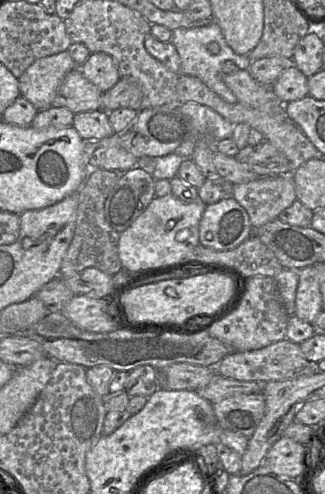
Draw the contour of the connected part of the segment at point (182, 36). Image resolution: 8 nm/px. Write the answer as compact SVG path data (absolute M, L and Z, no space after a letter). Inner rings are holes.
M212 21L210 24L202 27L176 28L172 33L171 43L177 49L181 60L181 74L197 77L210 90L228 103L233 104L238 102L235 94L223 81L223 64L225 61L231 60L239 69L248 70L252 62L247 55L238 55L231 49L227 44L219 25ZM210 42L217 42L219 44L220 51L217 54L212 54L208 51L207 45Z

